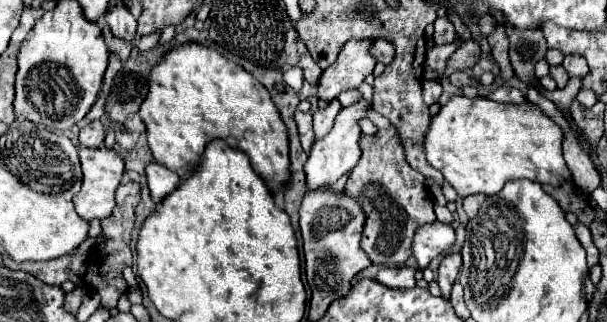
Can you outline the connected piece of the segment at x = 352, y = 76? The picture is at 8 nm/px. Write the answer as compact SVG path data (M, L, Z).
M348 41L342 51L338 53L338 59L324 69L318 85L316 95L320 101L336 99L342 91L356 89L366 75L374 71L376 59L368 53L372 41Z

